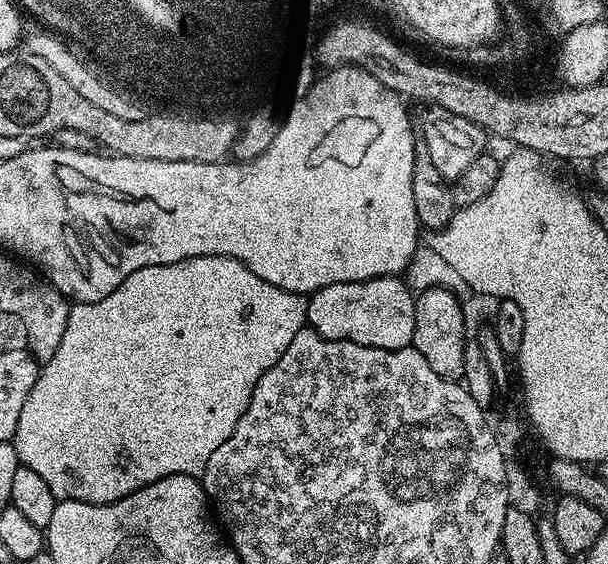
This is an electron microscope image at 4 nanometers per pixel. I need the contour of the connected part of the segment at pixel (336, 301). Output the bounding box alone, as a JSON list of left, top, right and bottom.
[303,276,415,349]

